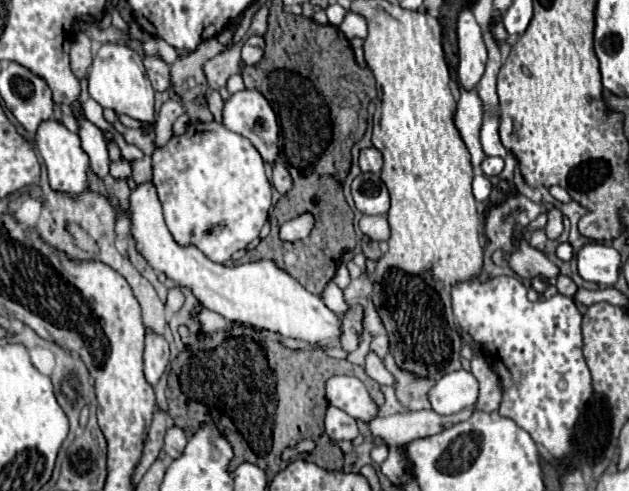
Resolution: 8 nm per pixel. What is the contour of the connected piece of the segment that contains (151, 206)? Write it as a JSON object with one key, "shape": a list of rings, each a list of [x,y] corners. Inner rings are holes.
{"shape":[[[152,183],[138,185],[132,191],[130,211],[132,211],[130,219],[132,235],[138,243],[138,251],[146,257],[154,271],[166,273],[170,279],[176,281],[176,285],[192,289],[192,293],[206,309],[220,313],[228,321],[246,323],[256,329],[268,329],[280,333],[282,337],[292,337],[320,347],[340,345],[342,337],[340,317],[334,311],[330,311],[320,297],[308,293],[294,277],[278,269],[272,261],[254,261],[238,267],[226,267],[212,263],[196,247],[178,245],[164,223],[162,205]]]}

